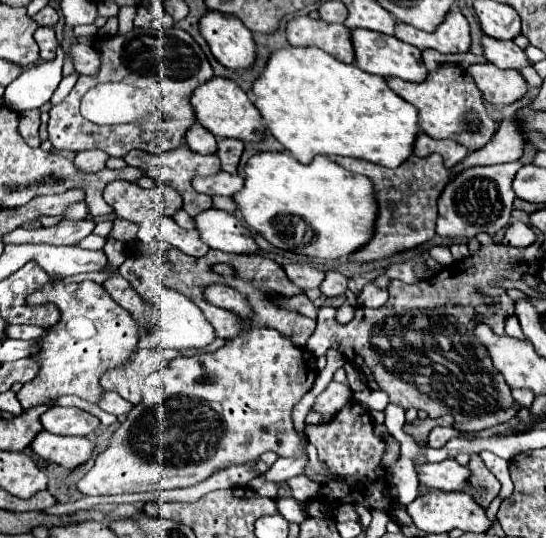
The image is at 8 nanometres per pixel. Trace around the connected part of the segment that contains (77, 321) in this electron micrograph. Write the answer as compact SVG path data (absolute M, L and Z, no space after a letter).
M51 275L51 279L53 283L43 285L27 299L31 305L33 301L53 301L61 311L61 321L41 339L41 357L37 357L41 365L39 377L33 383L25 383L17 393L23 411L61 395L77 395L97 403L103 391L99 379L105 369L125 363L137 349L137 321L109 297L103 285L93 281L63 283L59 275Z

